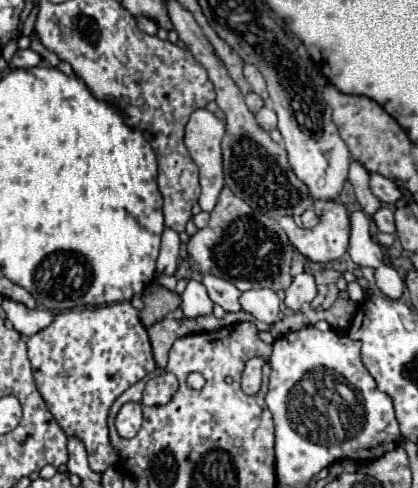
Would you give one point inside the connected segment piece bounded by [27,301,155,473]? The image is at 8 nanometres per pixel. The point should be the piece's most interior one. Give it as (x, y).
(88, 357)

